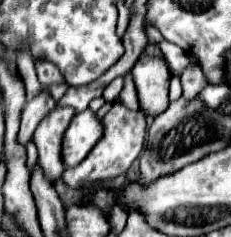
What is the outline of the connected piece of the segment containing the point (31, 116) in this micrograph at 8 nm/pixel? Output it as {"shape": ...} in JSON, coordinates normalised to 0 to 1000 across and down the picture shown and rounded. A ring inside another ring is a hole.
{"shape":[[[190,376],[156,418],[139,418],[104,460],[95,460],[95,485],[87,485],[87,553],[78,553],[78,578],[69,595],[113,620],[156,553],[156,536],[173,527],[173,511],[242,451],[242,426],[208,401],[208,384]]]}

